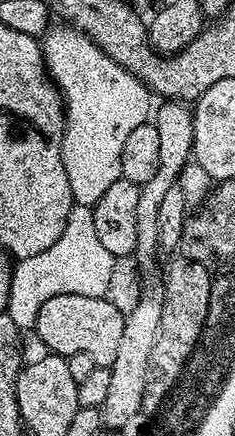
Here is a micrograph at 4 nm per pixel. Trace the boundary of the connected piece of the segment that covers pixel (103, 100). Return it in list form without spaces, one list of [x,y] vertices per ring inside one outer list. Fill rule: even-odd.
[[[66,26],[51,27],[41,41],[41,46],[46,71],[50,73],[50,79],[57,84],[66,110],[66,131],[62,133],[62,165],[68,174],[68,186],[72,186],[75,204],[93,206],[100,202],[100,197],[107,192],[108,186],[112,186],[112,182],[122,179],[120,154],[124,151],[124,142],[128,139],[128,134],[136,130],[136,126],[151,119],[152,93],[127,68],[108,58],[108,54],[104,54],[104,50],[100,50],[100,46],[92,43],[81,30],[71,30]]]

